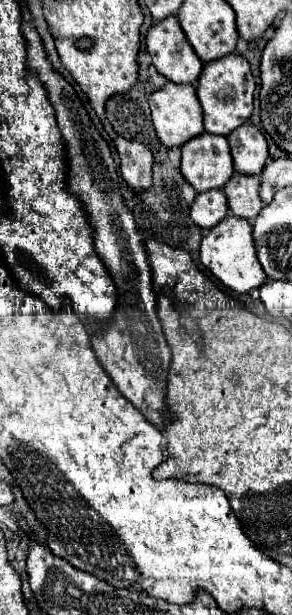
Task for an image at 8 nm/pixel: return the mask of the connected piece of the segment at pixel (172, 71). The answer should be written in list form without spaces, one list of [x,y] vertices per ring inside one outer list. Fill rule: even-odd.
[[[168,16],[148,30],[146,50],[164,78],[176,84],[196,84],[204,64],[194,56],[176,16]]]

